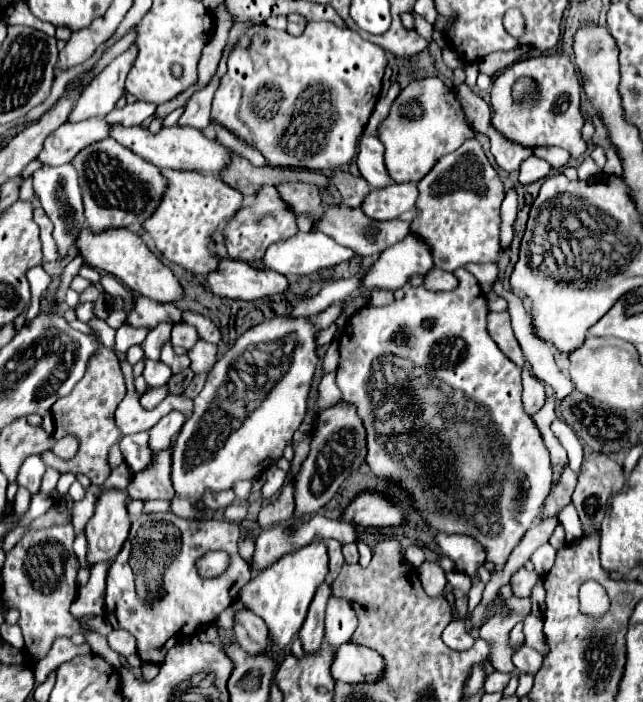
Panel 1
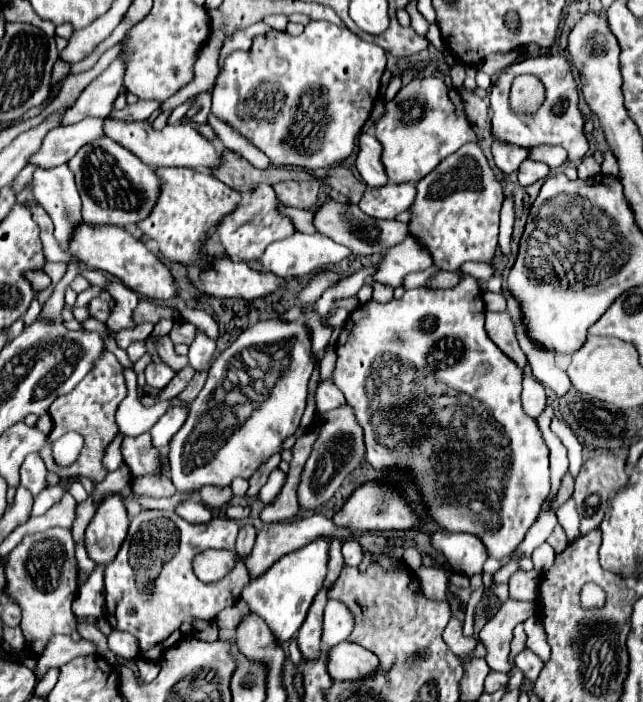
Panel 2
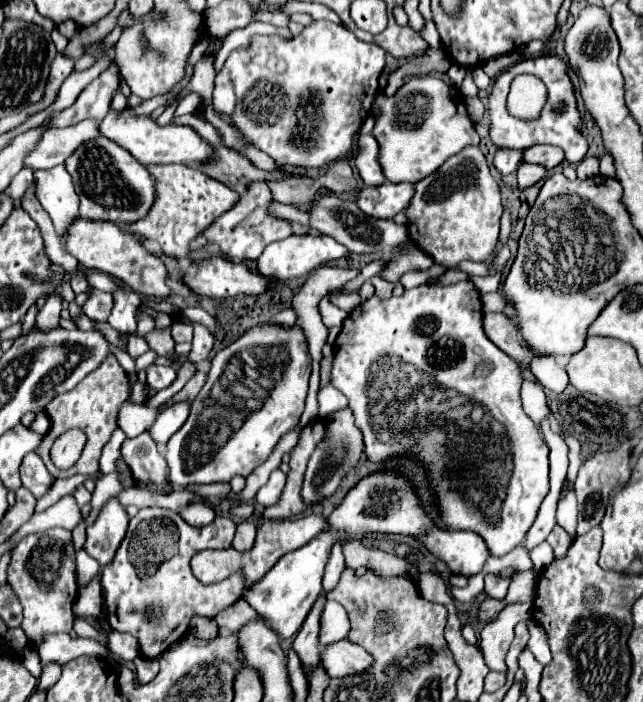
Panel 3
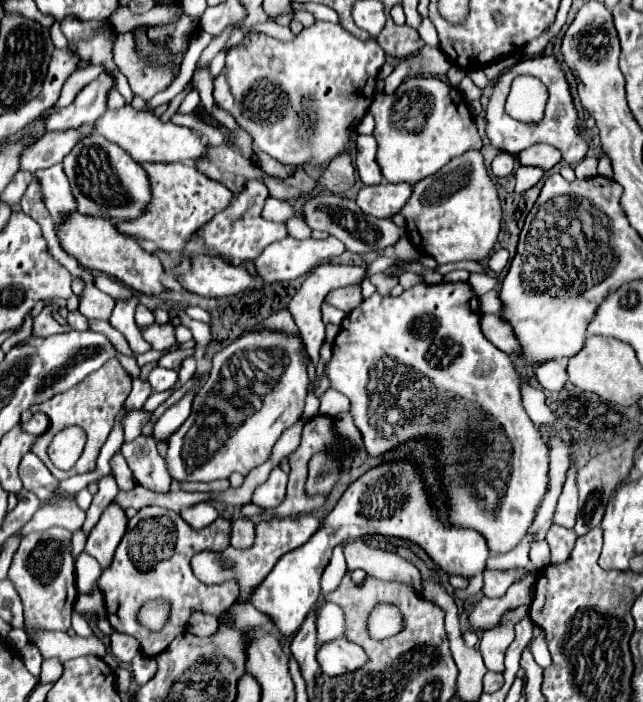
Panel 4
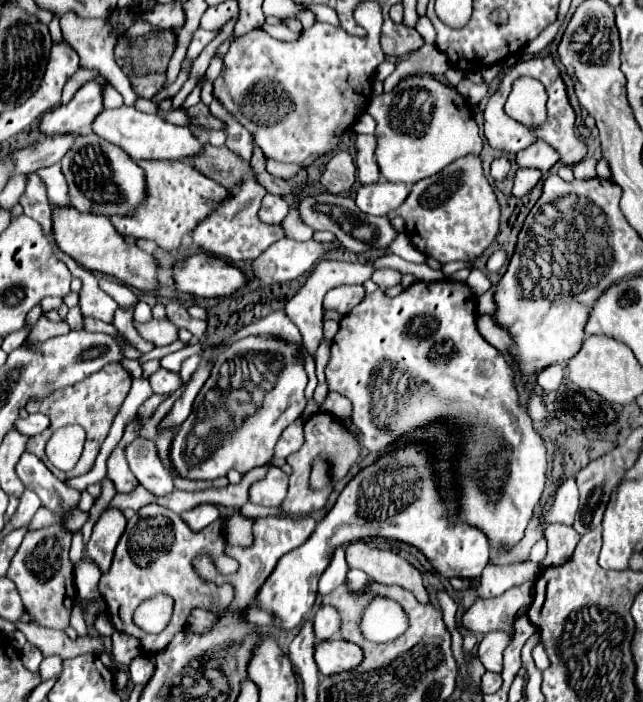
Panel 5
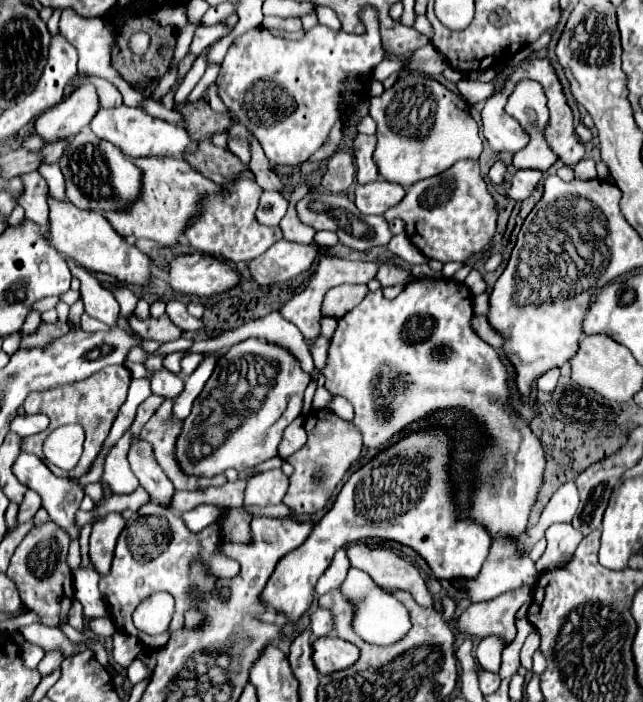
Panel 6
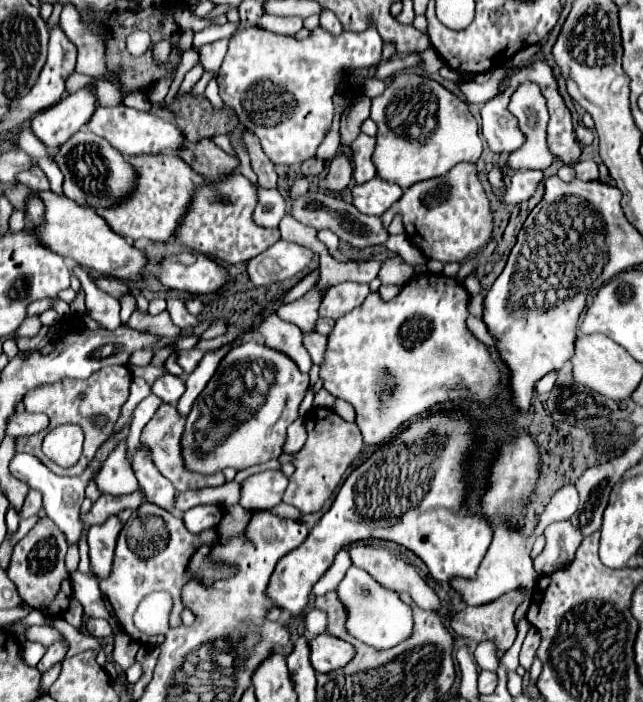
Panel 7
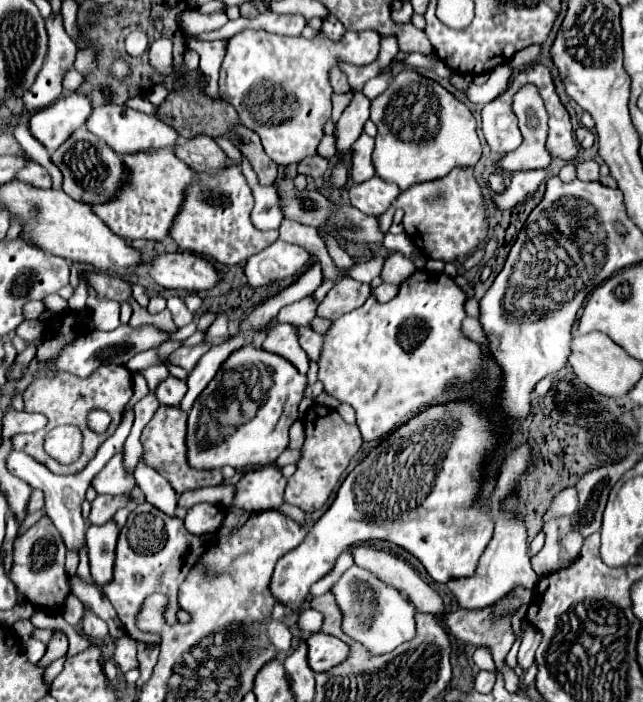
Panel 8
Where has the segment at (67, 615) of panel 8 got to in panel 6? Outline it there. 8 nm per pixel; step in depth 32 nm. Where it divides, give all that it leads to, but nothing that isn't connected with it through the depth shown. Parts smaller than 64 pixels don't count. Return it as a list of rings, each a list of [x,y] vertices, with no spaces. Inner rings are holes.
[[[74,600],[72,608],[70,608],[68,624],[70,624],[72,628],[76,628],[78,632],[84,632],[84,614],[82,614],[82,604],[80,604],[78,600]]]

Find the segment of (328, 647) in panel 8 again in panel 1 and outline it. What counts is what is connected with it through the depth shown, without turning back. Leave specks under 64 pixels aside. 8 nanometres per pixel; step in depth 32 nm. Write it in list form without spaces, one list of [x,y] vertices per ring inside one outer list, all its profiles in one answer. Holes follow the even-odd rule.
[[[348,642],[336,648],[332,676],[346,684],[376,684],[384,676],[384,658],[372,648]]]

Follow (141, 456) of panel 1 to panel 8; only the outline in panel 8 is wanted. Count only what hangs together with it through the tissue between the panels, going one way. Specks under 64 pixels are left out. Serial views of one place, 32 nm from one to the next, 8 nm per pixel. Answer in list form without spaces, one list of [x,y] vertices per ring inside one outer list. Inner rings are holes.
[[[140,458],[134,468],[134,478],[136,478],[140,490],[144,492],[146,502],[150,502],[156,508],[160,508],[162,512],[168,512],[170,516],[174,516],[178,498],[176,498],[174,488],[170,486],[170,482],[164,476],[160,476],[152,466],[148,466]]]

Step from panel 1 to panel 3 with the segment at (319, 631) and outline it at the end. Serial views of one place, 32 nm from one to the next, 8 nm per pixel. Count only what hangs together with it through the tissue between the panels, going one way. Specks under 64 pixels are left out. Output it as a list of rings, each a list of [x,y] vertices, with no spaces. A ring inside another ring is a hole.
[[[320,594],[318,600],[314,602],[310,614],[306,616],[300,632],[294,638],[294,648],[300,656],[302,664],[308,664],[312,668],[312,664],[320,662],[320,644],[318,644],[318,636],[320,636],[320,614],[322,608],[326,604],[326,596]]]

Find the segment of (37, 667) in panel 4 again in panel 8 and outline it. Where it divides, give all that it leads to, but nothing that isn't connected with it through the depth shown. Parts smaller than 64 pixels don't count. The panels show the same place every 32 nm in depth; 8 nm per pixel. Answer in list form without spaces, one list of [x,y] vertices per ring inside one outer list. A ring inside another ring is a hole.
[[[31,638],[25,644],[25,655],[31,663],[37,663],[46,652],[46,645],[39,640]]]

